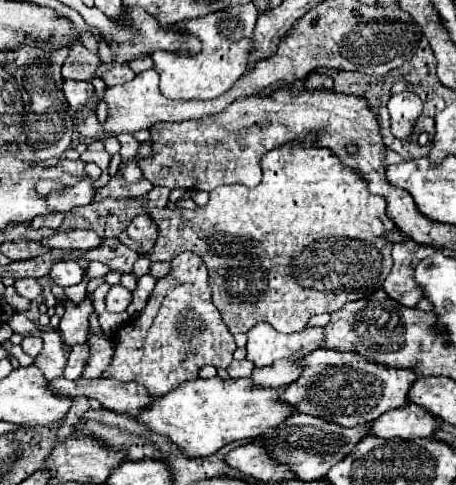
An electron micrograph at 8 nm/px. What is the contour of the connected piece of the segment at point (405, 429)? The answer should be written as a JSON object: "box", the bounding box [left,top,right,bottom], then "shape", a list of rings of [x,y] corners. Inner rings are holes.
{"box":[370,404,440,438],"shape":[[[408,404],[398,410],[388,410],[378,420],[370,424],[370,434],[380,438],[430,438],[440,428],[440,422],[430,416],[430,412],[422,412],[422,408],[414,408]]]}

